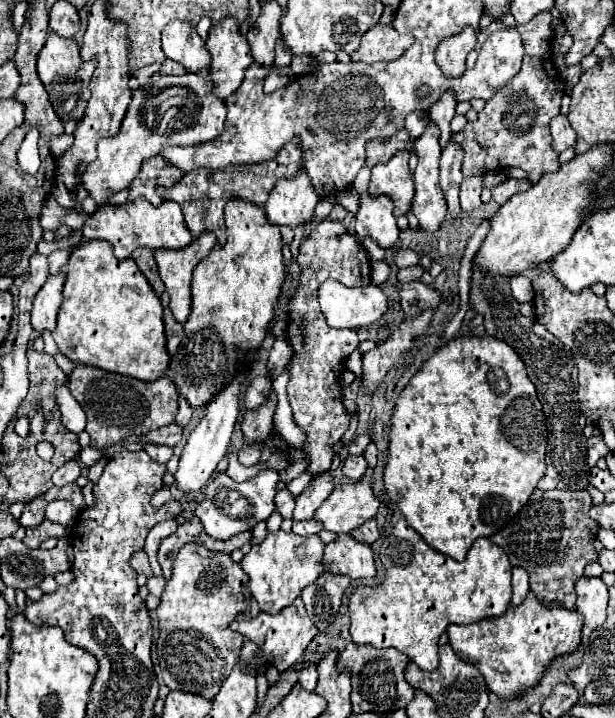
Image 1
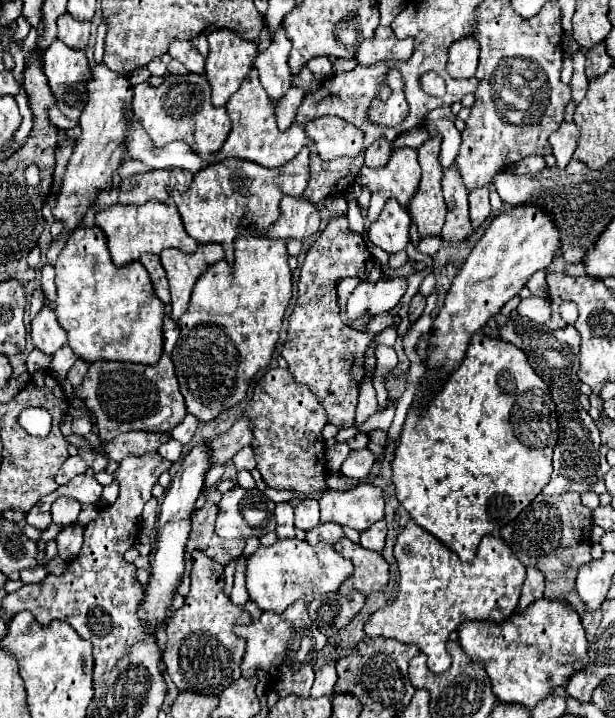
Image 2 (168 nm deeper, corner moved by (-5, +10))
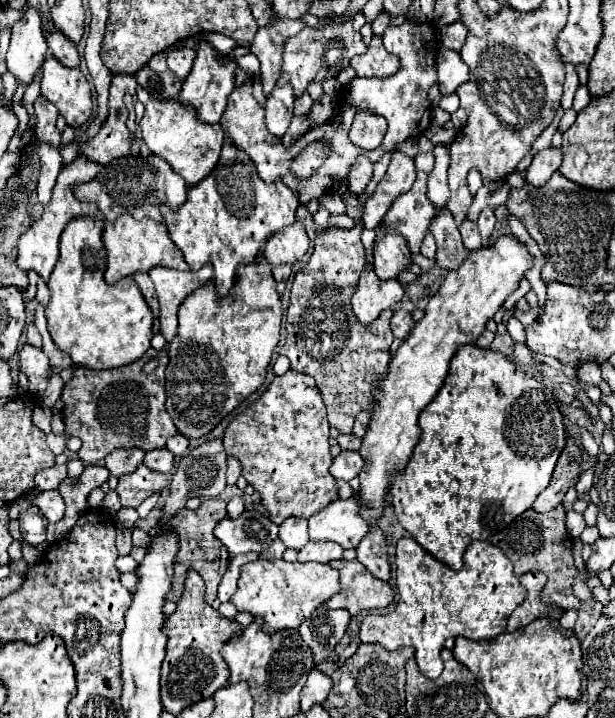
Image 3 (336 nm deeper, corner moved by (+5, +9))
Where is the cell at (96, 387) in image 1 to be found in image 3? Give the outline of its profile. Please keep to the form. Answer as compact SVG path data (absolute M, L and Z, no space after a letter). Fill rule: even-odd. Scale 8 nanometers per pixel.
M150 347L138 361L124 367L106 371L78 367L74 371L74 377L64 385L62 391L62 403L64 403L62 417L66 425L66 435L82 439L82 449L78 451L78 459L82 463L98 465L114 449L152 451L166 447L166 439L178 433L164 409L166 365L168 365L168 351ZM152 357L160 361L158 369L152 375L144 375L142 367Z

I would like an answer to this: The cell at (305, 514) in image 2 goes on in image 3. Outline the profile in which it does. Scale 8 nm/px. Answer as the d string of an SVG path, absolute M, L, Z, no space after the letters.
M288 519L284 525L280 525L280 541L286 545L286 549L300 551L310 539L308 539L308 523L306 519Z

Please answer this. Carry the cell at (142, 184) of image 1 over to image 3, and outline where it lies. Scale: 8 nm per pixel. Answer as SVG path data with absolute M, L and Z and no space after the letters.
M152 153L148 157L122 157L122 159L110 161L102 167L102 171L92 181L76 185L72 191L78 201L96 203L106 221L116 221L116 217L128 213L134 219L150 217L152 221L160 223L162 221L162 215L158 211L160 205L178 209L186 201L184 179L178 173L174 173L164 159Z

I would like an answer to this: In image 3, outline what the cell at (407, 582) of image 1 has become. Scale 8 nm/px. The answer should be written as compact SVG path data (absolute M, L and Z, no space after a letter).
M400 539L396 547L396 583L398 583L398 603L390 613L384 615L368 615L360 625L360 641L374 643L384 647L386 651L396 651L398 647L412 645L416 649L416 661L420 671L428 679L436 679L442 673L440 651L448 637L468 637L474 641L494 639L506 631L506 623L510 613L526 599L526 589L520 585L518 577L512 571L512 563L500 549L496 549L488 541L472 541L472 545L464 553L464 567L456 573L448 569L444 563L436 561L430 553L426 553L414 539Z

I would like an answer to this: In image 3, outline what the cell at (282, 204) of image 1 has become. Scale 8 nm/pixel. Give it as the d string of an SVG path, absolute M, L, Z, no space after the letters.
M302 223L284 227L280 233L272 235L264 247L266 261L272 267L294 265L306 255L306 251L308 251L308 235L306 235Z

